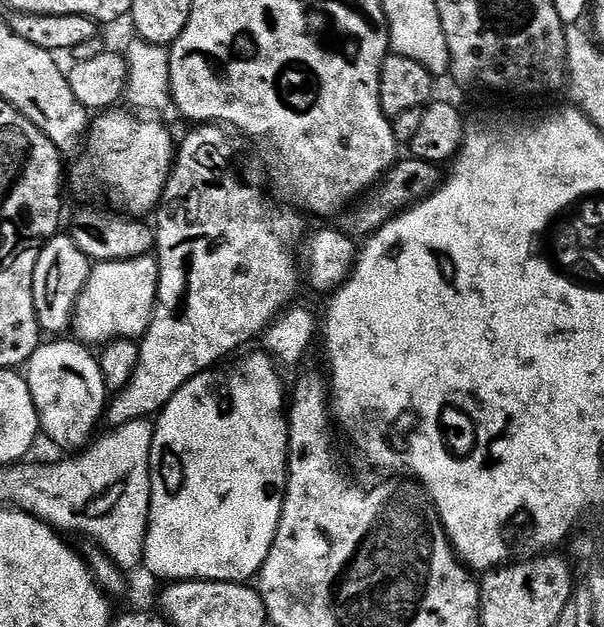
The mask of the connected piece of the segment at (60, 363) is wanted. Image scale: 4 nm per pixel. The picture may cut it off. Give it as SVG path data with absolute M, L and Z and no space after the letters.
M77 340L49 341L38 346L36 352L29 358L27 363L29 391L41 420L40 433L44 437L46 434L55 445L62 446L65 450L76 451L94 437L93 429L106 413L107 391L103 372L98 355L88 345Z

